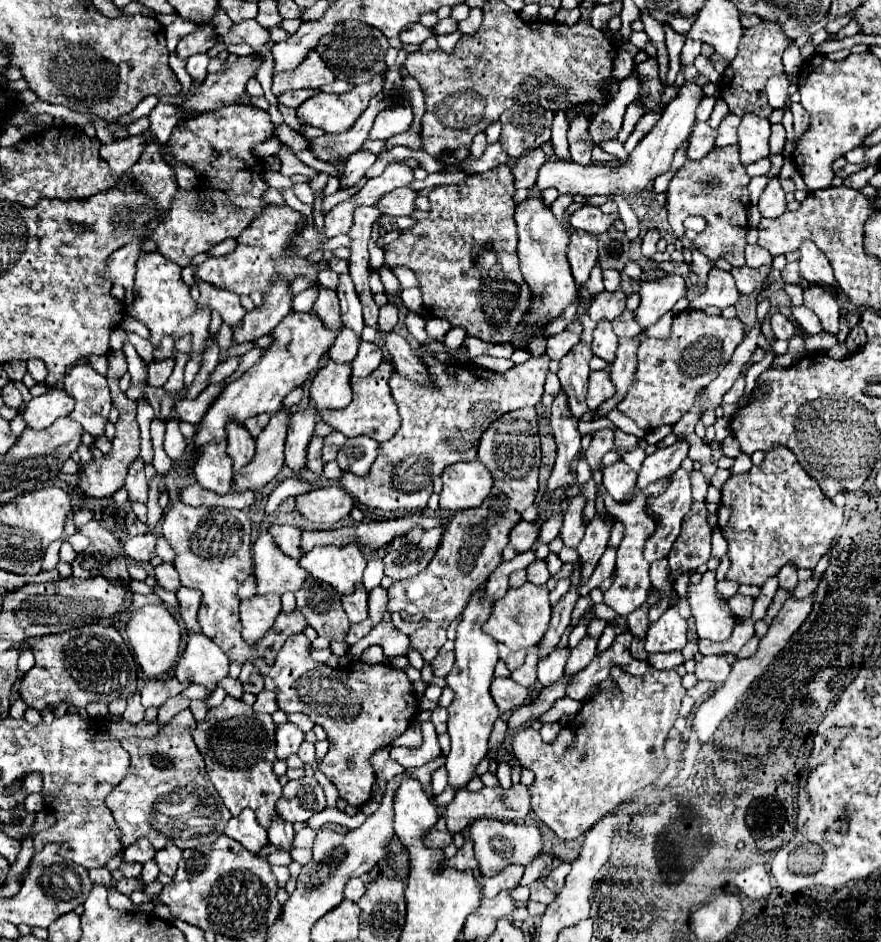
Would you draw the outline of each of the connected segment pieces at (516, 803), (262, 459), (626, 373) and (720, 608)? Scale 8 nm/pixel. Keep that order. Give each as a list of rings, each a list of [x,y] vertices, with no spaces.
[[[513,784],[509,790],[497,786],[497,788],[483,788],[481,792],[469,792],[469,790],[457,790],[453,802],[447,806],[447,814],[445,814],[445,820],[447,820],[447,828],[451,828],[453,834],[461,832],[463,828],[467,828],[473,820],[477,818],[497,818],[501,822],[515,822],[515,820],[521,820],[525,818],[529,812],[531,812],[531,794],[529,794],[529,788],[523,786],[523,784]]]
[[[279,410],[271,416],[269,426],[257,438],[257,450],[253,460],[233,476],[233,492],[257,492],[281,472],[289,414],[289,410]]]
[[[619,338],[617,358],[611,364],[611,378],[617,388],[617,394],[615,394],[615,398],[607,400],[605,404],[601,404],[595,410],[597,416],[607,414],[611,408],[615,408],[621,402],[621,398],[625,396],[625,392],[629,390],[629,386],[633,384],[635,368],[637,368],[637,348],[639,348],[639,338]]]
[[[707,570],[699,584],[689,586],[689,604],[693,608],[693,618],[699,638],[709,638],[713,642],[723,642],[731,636],[737,616],[731,608],[717,598],[715,572]]]

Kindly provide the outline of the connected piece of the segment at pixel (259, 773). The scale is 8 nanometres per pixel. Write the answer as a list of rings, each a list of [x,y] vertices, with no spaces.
[[[227,696],[221,706],[211,708],[207,716],[197,722],[193,740],[205,758],[205,770],[223,804],[233,816],[251,808],[259,824],[267,830],[275,814],[275,802],[281,792],[279,778],[273,772],[275,758],[275,724],[269,714],[257,714],[243,700]]]

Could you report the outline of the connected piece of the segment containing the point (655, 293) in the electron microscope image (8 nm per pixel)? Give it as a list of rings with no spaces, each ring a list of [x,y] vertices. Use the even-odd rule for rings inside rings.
[[[667,274],[651,282],[643,282],[641,284],[641,304],[635,310],[635,316],[641,328],[653,326],[685,294],[687,294],[687,282],[683,276],[677,276],[677,274]]]

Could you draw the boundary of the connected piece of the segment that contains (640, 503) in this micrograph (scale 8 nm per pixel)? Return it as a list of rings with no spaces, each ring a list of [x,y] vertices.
[[[667,476],[665,480],[659,480],[659,484],[651,484],[651,488],[643,488],[643,492],[639,492],[629,504],[619,504],[611,498],[611,494],[603,488],[603,484],[597,484],[597,494],[603,498],[605,508],[619,518],[625,528],[623,540],[617,548],[617,566],[615,566],[615,582],[613,586],[605,592],[605,604],[609,608],[613,608],[617,614],[625,616],[633,610],[637,610],[645,600],[647,600],[647,590],[651,588],[651,580],[649,580],[649,564],[647,560],[643,560],[643,544],[647,540],[647,536],[651,536],[651,532],[655,532],[655,522],[645,514],[645,498],[647,496],[659,496],[659,492],[663,492],[663,484],[667,484]]]

